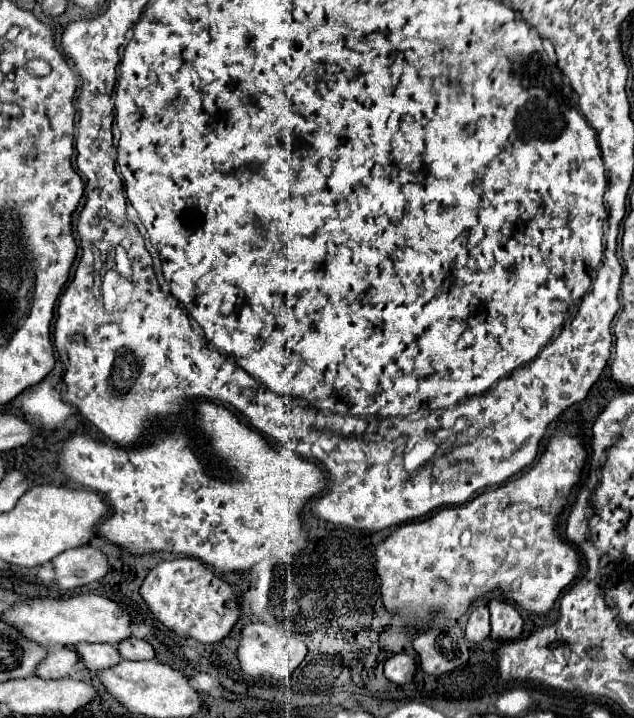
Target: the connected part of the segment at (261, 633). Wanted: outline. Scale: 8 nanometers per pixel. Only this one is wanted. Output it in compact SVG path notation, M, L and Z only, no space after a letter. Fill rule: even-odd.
M248 624L242 630L238 660L240 660L242 670L250 676L268 676L282 680L288 678L300 666L306 652L308 652L306 644L298 640L296 636L292 636L288 630L280 630L268 624Z

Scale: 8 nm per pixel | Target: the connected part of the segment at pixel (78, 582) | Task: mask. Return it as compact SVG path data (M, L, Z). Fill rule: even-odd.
M94 546L66 550L58 554L52 564L56 570L56 582L66 590L88 586L90 582L104 578L112 570L108 556Z

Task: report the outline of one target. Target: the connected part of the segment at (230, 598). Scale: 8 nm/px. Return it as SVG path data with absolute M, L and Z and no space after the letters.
M174 558L160 562L146 576L140 594L164 626L182 638L196 638L204 644L214 644L226 638L240 618L234 588L196 558Z

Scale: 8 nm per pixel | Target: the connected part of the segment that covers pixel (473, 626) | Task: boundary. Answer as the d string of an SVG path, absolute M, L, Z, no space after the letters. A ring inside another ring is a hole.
M476 606L470 612L470 618L466 622L466 638L472 642L480 642L490 634L490 616L488 616L488 608L486 606Z

